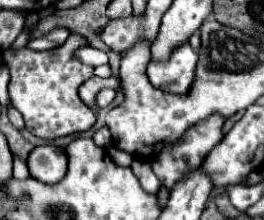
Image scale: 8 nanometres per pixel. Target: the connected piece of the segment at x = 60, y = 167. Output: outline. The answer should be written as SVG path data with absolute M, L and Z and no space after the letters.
M56 145L34 147L26 159L30 175L42 183L58 183L66 175L66 149Z

